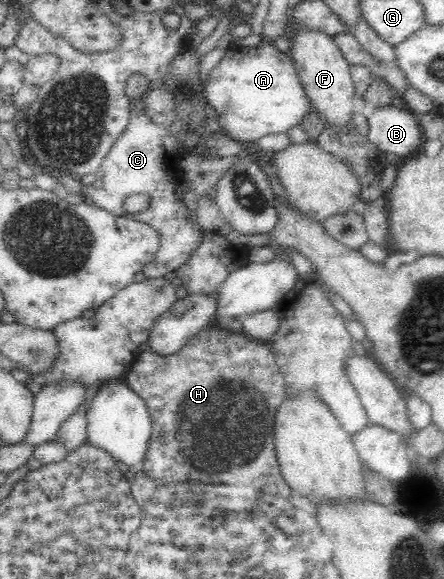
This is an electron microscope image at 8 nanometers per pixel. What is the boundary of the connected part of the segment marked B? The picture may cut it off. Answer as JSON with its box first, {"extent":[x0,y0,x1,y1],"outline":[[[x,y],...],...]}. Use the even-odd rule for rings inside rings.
{"extent":[367,102,421,164],"outline":[[[398,102],[374,110],[368,118],[367,138],[373,147],[399,164],[421,144],[419,123],[411,110],[404,110]]]}

